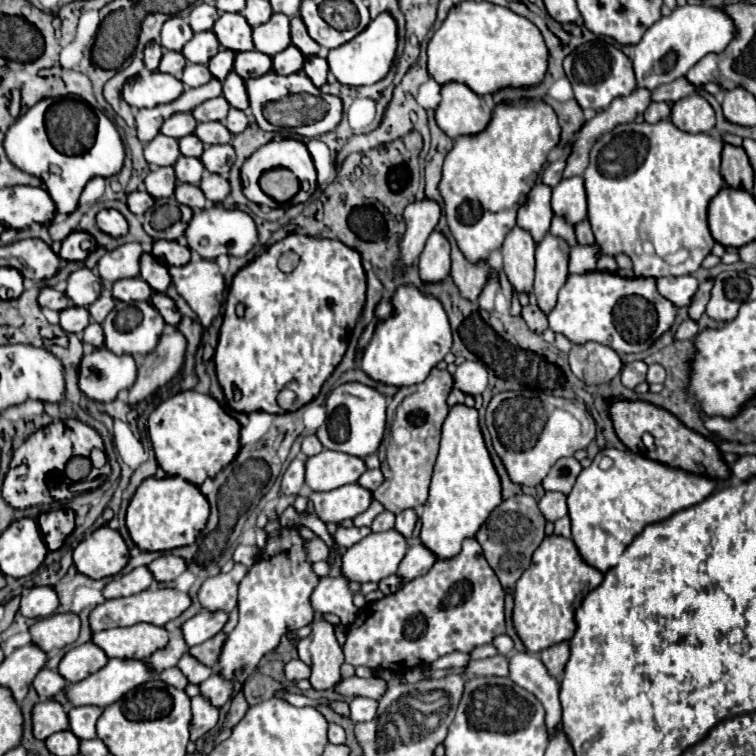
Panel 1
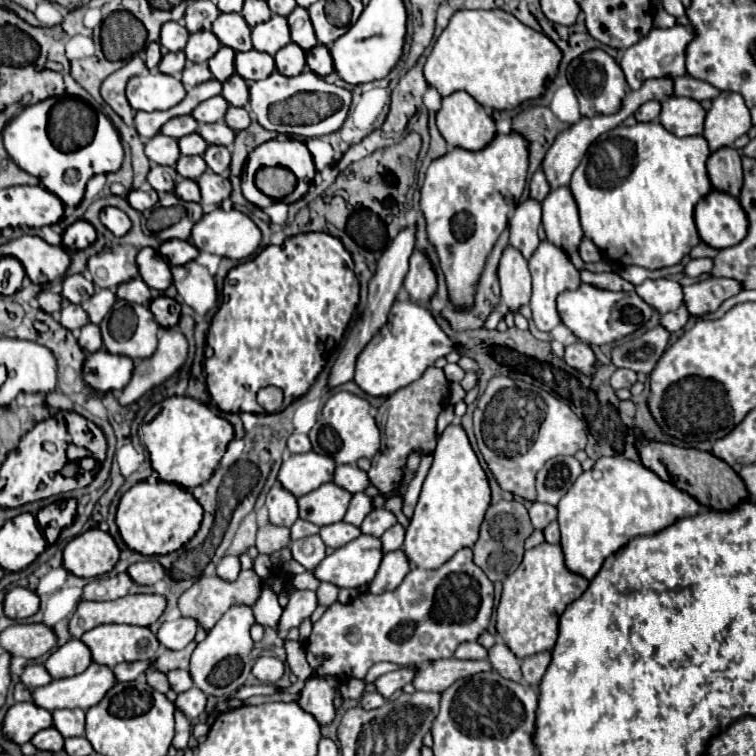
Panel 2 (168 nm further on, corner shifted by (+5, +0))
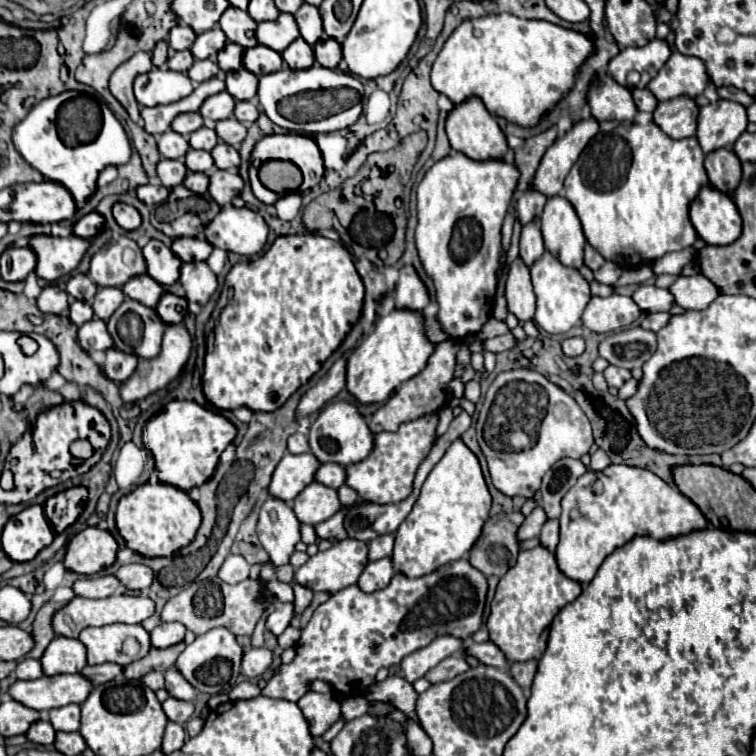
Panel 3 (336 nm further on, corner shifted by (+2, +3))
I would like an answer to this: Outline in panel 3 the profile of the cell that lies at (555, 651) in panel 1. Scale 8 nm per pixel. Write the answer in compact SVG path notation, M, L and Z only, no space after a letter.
M524 661L524 663L510 663L508 667L508 673L514 677L514 681L524 689L526 697L530 695L530 685L534 681L534 675L536 675L536 667L538 663L536 661Z

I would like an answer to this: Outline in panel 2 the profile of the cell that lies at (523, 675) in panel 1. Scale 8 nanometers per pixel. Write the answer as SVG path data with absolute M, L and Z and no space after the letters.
M497 640L497 644L489 650L489 662L491 662L493 670L499 672L503 678L521 682L521 678L523 678L523 674L519 672L521 660L507 648L507 644L503 640Z

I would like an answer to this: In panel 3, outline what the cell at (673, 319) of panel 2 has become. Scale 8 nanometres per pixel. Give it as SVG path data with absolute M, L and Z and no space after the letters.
M646 313L642 317L640 327L648 329L648 331L658 331L658 329L662 329L668 323L668 319L670 319L668 313Z

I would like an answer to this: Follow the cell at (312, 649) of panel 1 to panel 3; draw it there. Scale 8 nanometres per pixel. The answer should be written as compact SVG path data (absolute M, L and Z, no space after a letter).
M322 693L304 695L298 701L298 707L302 709L310 725L312 737L320 737L340 719L340 701L334 695L322 695Z

